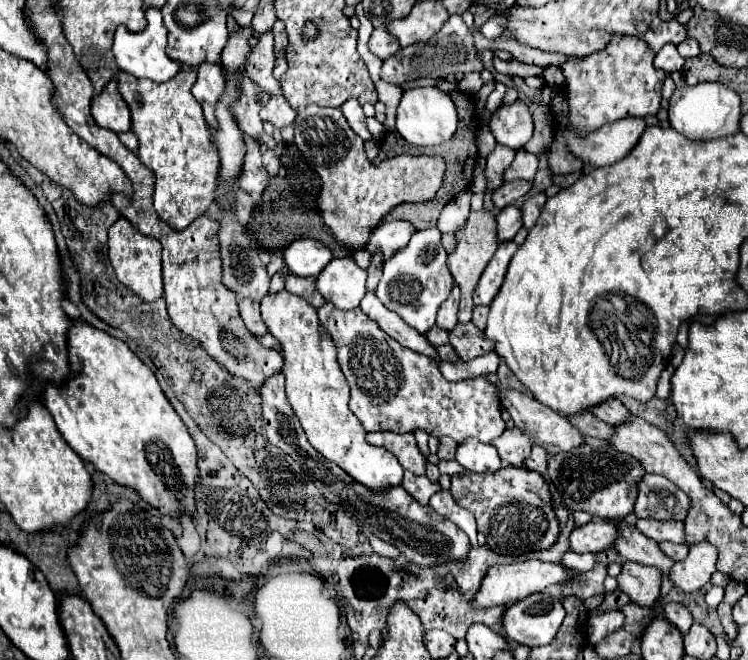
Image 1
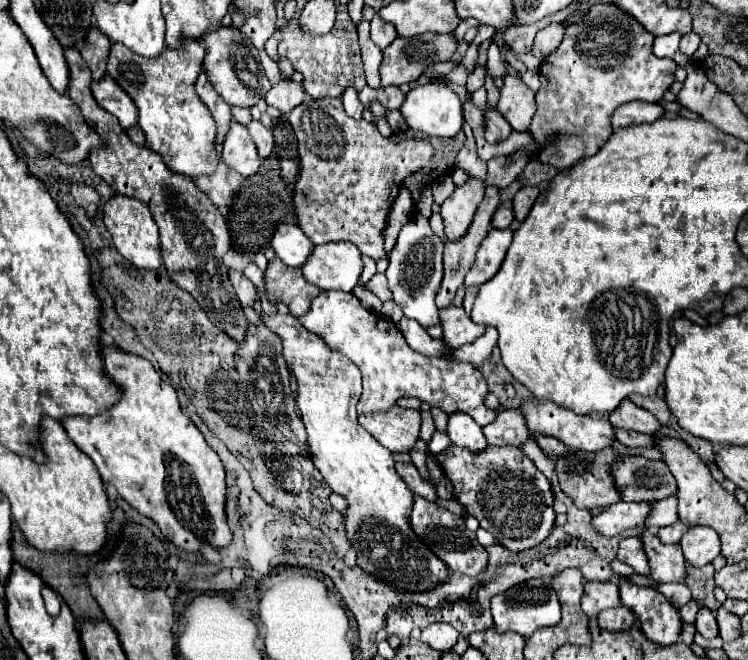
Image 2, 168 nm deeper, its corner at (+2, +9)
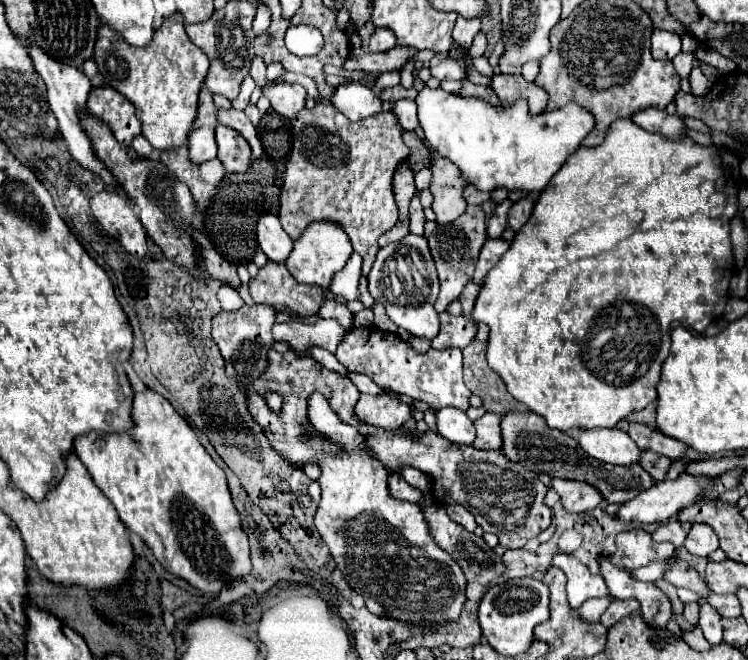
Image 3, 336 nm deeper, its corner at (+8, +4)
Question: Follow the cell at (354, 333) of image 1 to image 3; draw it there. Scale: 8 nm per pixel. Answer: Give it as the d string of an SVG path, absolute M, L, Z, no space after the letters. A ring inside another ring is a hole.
M325 301L323 307L319 309L317 313L319 319L335 319L339 321L339 325L347 331L341 339L341 345L337 347L337 361L341 365L345 365L351 373L359 373L359 375L367 375L371 377L381 389L391 389L395 393L401 393L401 395L409 395L411 399L417 399L417 401L425 401L431 409L439 411L443 407L457 407L461 411L467 411L469 409L469 395L471 391L467 389L467 385L463 383L463 357L461 357L461 349L429 349L427 353L417 353L407 341L403 341L399 335L395 333L387 333L387 331L381 331L379 327L371 325L371 327L361 327L357 329L353 325L353 313L339 301Z

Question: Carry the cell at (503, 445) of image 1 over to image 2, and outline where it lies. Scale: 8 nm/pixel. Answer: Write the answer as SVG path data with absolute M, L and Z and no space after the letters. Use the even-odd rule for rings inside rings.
M515 410L497 412L495 420L483 426L483 434L493 446L521 446L529 438L529 430L525 426L525 418Z

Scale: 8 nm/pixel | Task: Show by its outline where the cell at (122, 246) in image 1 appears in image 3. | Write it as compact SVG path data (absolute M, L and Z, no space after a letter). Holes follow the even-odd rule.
M105 189L91 199L91 209L103 231L117 239L127 253L131 253L135 259L143 259L147 255L145 229L125 195Z

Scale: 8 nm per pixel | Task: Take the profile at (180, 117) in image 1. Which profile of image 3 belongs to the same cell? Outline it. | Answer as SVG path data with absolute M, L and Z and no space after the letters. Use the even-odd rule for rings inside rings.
M169 17L161 29L155 31L153 41L145 49L133 49L123 41L117 41L109 29L101 27L101 35L95 43L95 63L105 77L105 83L125 95L137 109L141 121L141 135L157 149L169 151L185 145L189 129L197 119L197 95L203 87L209 61L205 53L193 45L185 33L181 17Z

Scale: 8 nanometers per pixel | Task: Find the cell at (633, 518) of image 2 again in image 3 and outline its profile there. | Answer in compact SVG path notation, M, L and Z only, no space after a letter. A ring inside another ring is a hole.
M681 473L675 481L661 481L657 485L653 485L653 489L647 489L645 493L639 493L633 501L627 501L619 507L615 519L621 523L641 523L641 525L649 525L649 523L663 523L667 519L671 519L673 515L677 515L677 511L681 511L683 507L687 507L689 503L693 503L699 495L705 493L705 489L713 483L713 479L707 477L693 477L689 473Z

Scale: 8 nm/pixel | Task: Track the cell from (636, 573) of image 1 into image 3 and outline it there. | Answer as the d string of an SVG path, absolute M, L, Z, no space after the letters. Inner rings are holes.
M631 529L623 531L615 539L617 549L621 549L621 561L625 569L637 569L643 565L649 565L653 561L665 561L669 559L675 549L669 543L655 543L651 535L643 529Z

